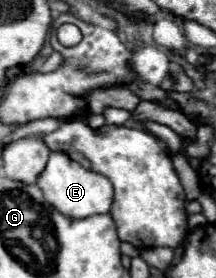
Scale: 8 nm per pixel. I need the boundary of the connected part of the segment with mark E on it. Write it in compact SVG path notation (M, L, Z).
M63 152L49 154L45 170L37 176L37 186L41 188L45 200L69 218L87 218L93 214L105 214L105 212L109 212L109 208L113 204L111 182L103 174L83 168L79 162L71 160Z

